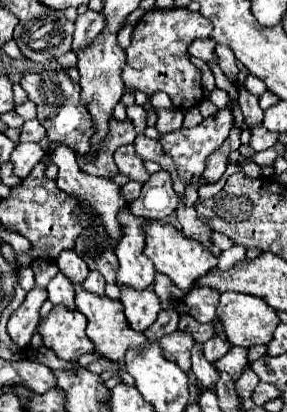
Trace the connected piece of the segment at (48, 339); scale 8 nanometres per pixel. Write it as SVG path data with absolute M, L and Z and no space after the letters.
M60 304L40 324L44 346L52 348L62 360L78 360L82 354L94 352L94 342L86 336L86 316Z

